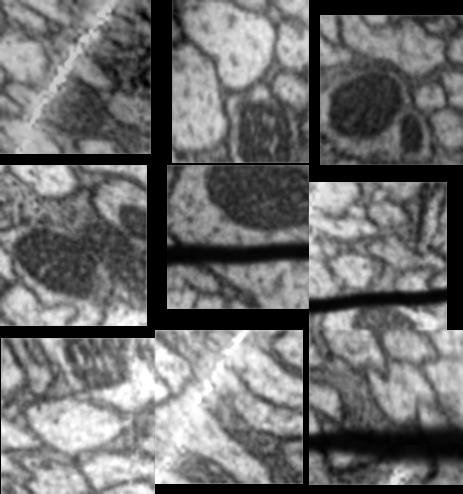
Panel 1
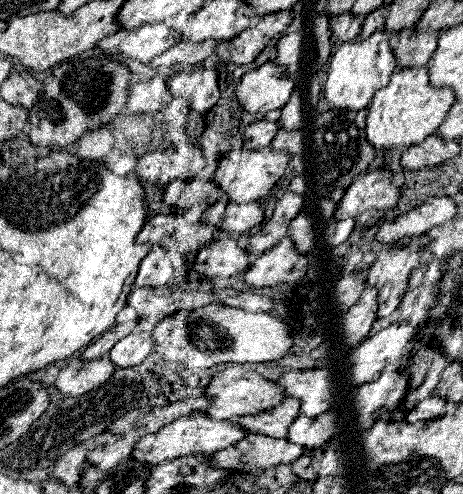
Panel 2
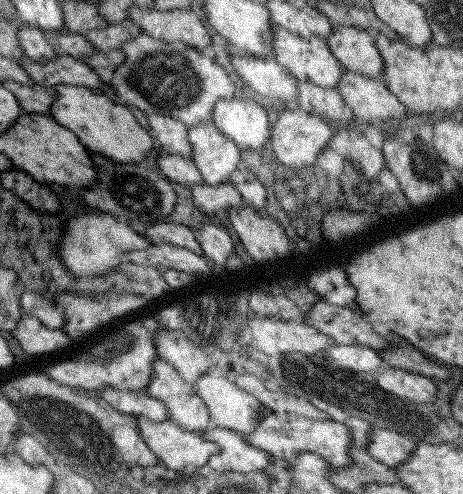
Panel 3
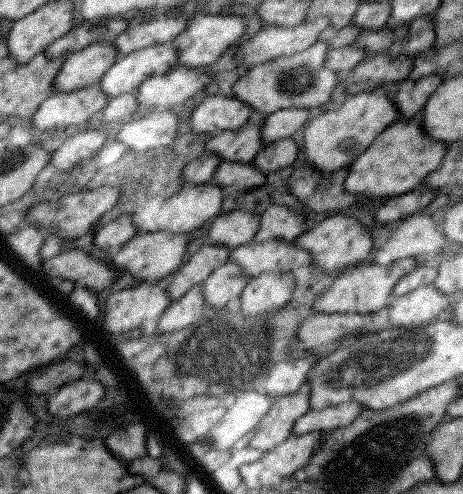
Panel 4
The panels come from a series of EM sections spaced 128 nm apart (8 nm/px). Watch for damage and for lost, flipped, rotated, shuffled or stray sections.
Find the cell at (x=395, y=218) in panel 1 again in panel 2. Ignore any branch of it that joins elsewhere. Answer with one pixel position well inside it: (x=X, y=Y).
(x=185, y=195)

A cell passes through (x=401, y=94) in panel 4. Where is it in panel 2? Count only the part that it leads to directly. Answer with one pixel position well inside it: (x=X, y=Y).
(x=411, y=49)

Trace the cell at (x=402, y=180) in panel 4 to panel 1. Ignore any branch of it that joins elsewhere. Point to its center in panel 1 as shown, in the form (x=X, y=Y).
(x=183, y=97)

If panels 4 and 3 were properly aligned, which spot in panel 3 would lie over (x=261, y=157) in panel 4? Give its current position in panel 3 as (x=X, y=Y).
(x=207, y=186)

